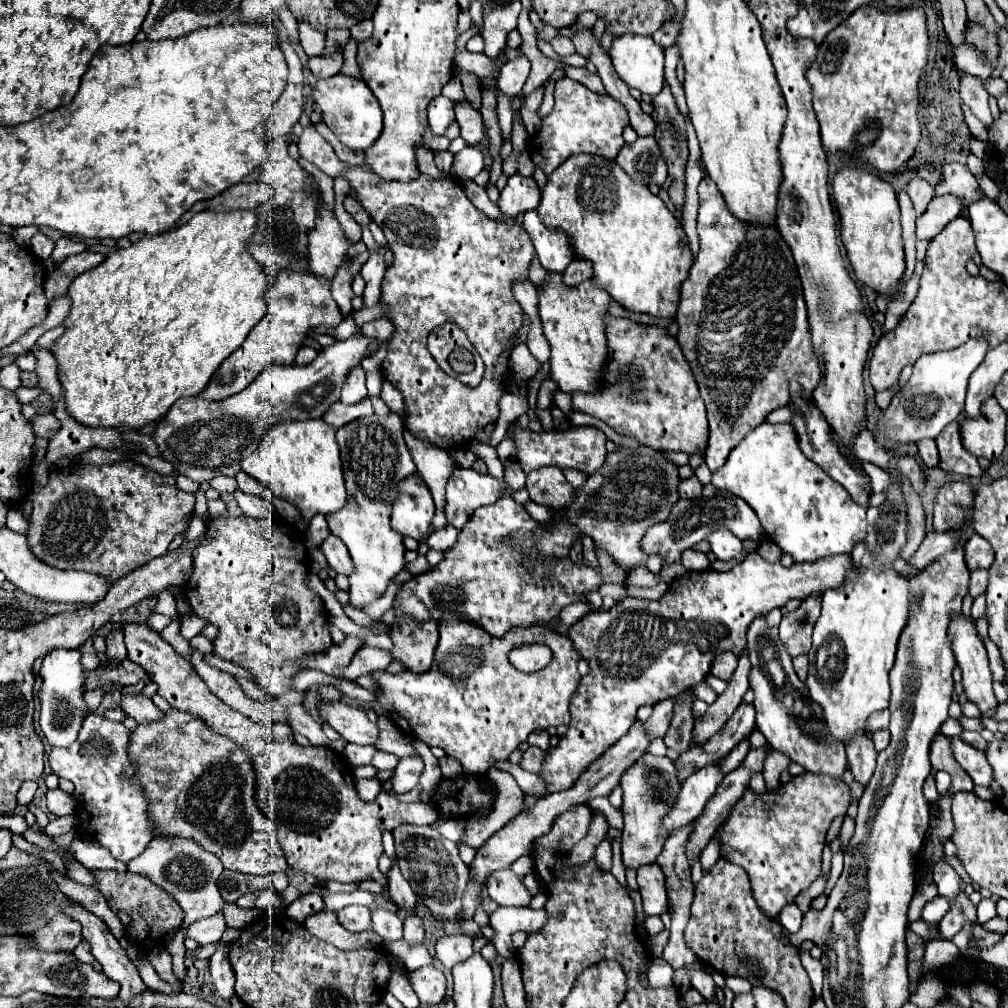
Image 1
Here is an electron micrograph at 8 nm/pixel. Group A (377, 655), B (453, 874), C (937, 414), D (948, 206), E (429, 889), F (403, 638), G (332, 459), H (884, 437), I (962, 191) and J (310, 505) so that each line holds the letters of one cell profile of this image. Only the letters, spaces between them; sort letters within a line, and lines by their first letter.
A
B E
C H
D
F
G J
I

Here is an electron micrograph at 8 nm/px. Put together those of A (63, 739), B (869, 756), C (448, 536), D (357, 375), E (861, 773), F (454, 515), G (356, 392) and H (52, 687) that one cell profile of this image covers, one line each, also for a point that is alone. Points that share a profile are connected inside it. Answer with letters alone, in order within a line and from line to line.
A H
B E
C
D G
F

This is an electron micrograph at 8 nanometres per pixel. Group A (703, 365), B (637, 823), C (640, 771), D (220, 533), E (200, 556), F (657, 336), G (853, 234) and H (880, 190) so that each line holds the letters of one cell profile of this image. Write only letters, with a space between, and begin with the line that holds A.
A
B C
D E
F
G H

